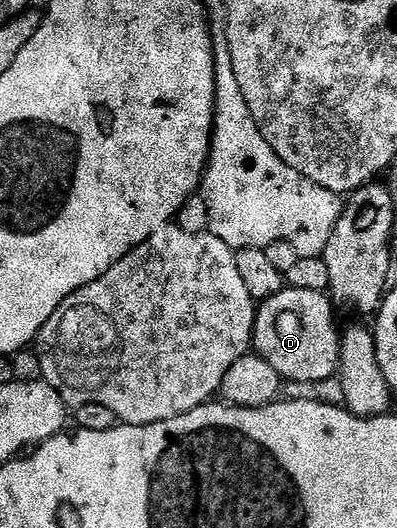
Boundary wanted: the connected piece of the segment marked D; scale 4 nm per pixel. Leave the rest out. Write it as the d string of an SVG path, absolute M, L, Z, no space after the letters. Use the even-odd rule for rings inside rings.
M287 286L276 297L261 300L254 316L253 350L283 380L294 383L322 383L325 379L333 380L338 370L338 349L340 346L340 327L334 324L335 304L323 292L312 289L298 289Z

